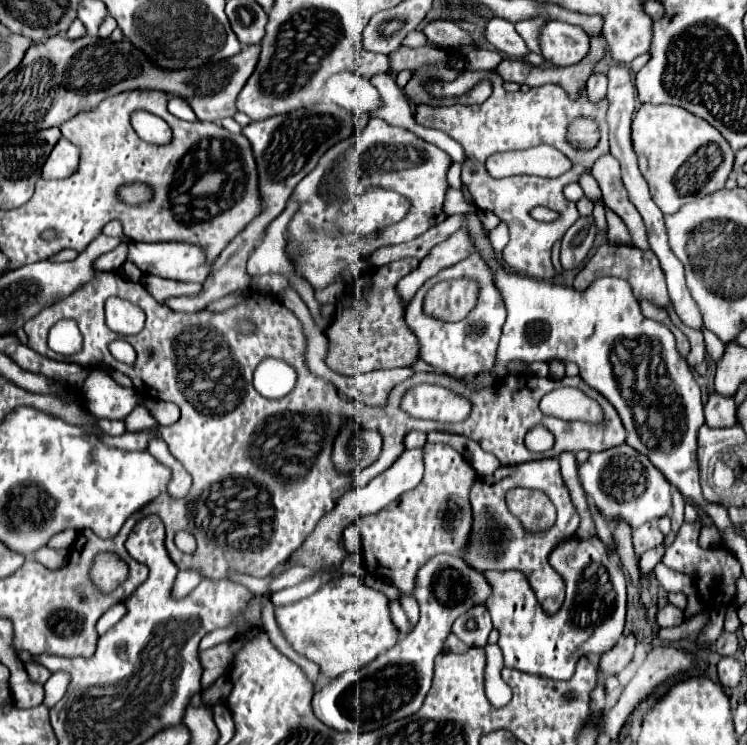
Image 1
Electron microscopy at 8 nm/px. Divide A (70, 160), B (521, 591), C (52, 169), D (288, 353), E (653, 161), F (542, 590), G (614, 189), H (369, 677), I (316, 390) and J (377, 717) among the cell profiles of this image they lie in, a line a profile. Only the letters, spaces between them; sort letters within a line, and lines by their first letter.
A C
B
D I
E
F
G
H J

